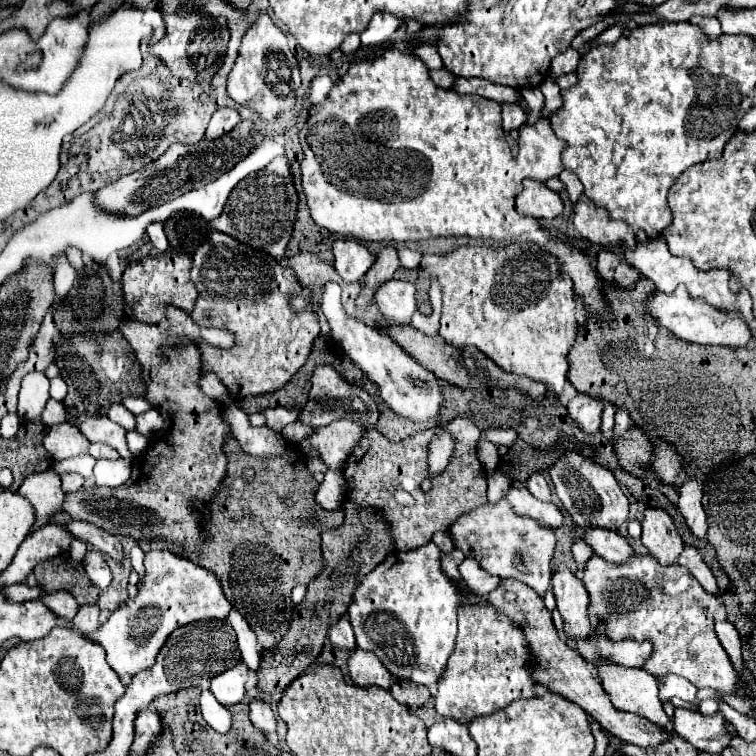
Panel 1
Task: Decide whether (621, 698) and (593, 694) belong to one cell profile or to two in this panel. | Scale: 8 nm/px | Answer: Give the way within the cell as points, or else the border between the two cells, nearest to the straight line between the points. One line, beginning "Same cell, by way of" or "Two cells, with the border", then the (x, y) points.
Two cells, with the border (596, 666), (597, 677), (605, 693), (609, 696), (611, 703), (617, 709), (639, 714), (641, 717), (651, 721), (651, 723), (664, 728)

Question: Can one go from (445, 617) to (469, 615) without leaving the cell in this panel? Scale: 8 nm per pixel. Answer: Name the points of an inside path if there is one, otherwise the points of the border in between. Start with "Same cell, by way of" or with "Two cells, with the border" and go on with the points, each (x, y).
Two cells, with the border (435, 690), (439, 681), (443, 678), (447, 661), (455, 650), (460, 608), (464, 606), (464, 602), (470, 596)

